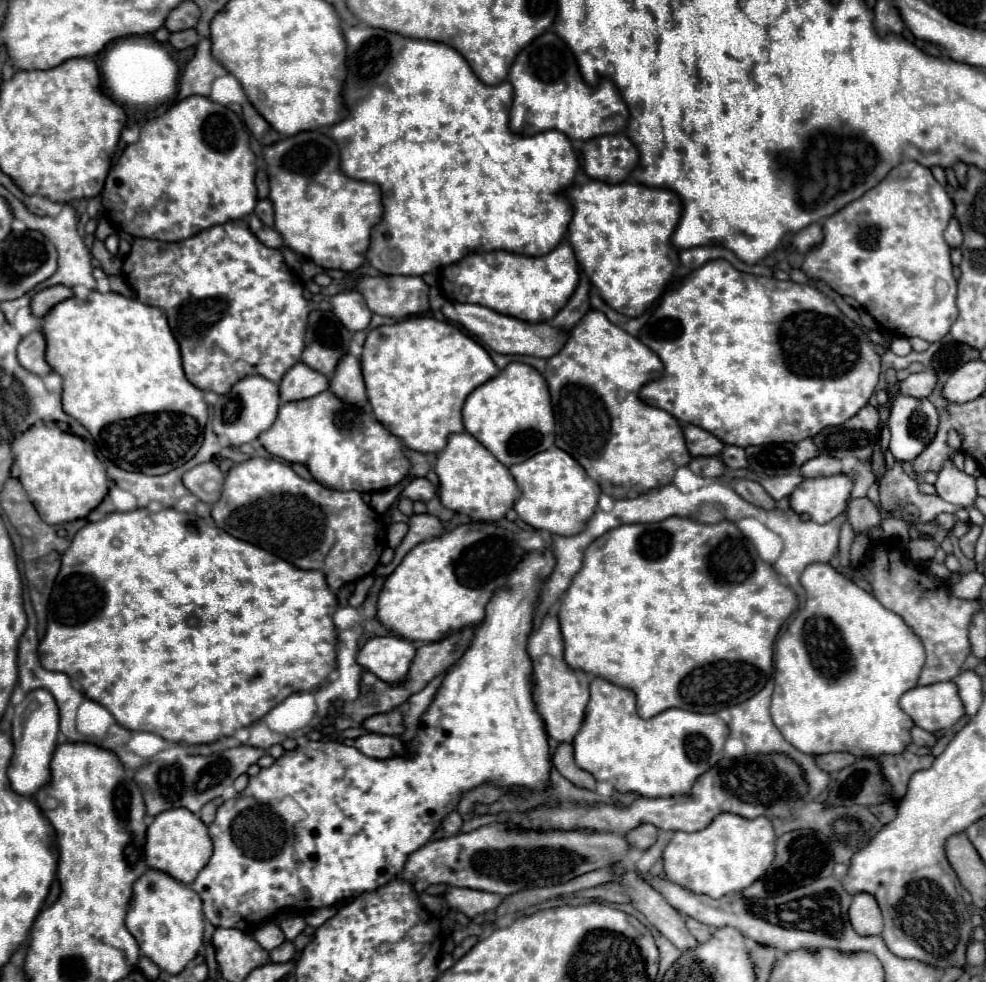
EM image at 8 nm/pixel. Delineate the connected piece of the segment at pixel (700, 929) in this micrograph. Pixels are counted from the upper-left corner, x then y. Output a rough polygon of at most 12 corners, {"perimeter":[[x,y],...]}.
{"perimeter":[[686,919],[688,931],[698,943],[710,941],[712,929],[696,919]]}

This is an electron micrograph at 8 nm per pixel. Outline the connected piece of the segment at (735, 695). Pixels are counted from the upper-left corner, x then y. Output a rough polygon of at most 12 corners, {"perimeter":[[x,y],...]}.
{"perimeter":[[732,521],[620,525],[560,601],[640,717],[762,691],[796,593]]}

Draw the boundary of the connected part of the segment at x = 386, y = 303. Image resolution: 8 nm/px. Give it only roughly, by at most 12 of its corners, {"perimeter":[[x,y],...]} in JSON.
{"perimeter":[[368,277],[368,307],[386,317],[430,309],[422,277]]}

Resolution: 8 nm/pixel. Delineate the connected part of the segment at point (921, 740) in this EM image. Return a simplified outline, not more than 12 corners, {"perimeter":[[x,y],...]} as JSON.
{"perimeter":[[914,727],[910,731],[912,743],[922,745],[932,745],[936,743],[934,735]]}

